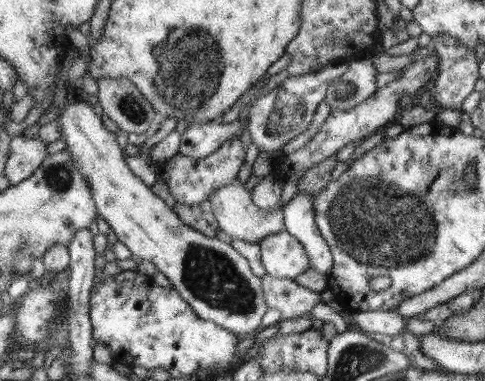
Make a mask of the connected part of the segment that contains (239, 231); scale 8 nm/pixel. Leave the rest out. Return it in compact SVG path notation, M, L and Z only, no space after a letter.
M303 174L300 176L294 175L289 179L282 179L283 196L280 200L280 207L272 209L272 211L262 211L254 205L251 194L244 188L243 184L236 180L234 183L212 192L208 196L207 209L209 209L215 220L218 222L219 231L224 231L232 239L246 240L252 244L260 243L266 236L278 234L285 231L284 225L284 207L298 191L298 181L302 179Z

